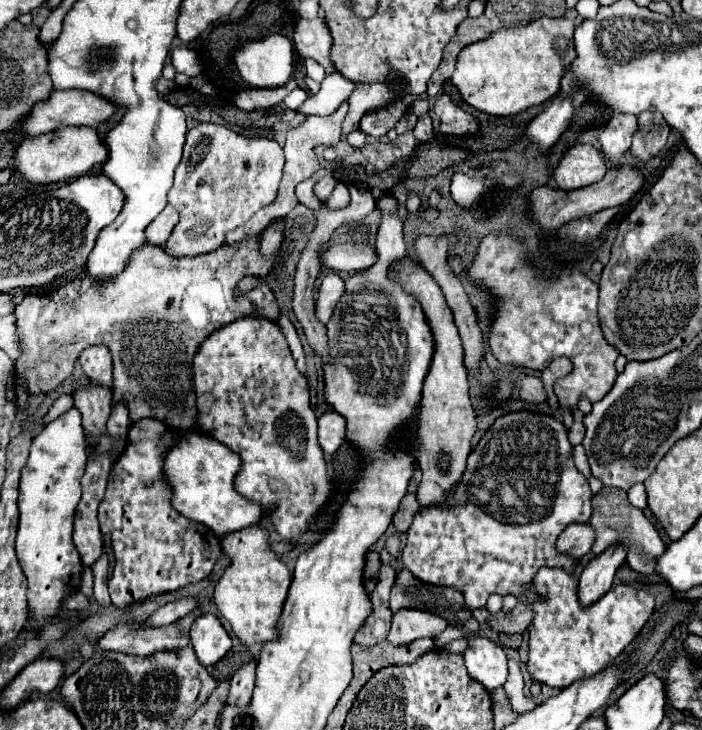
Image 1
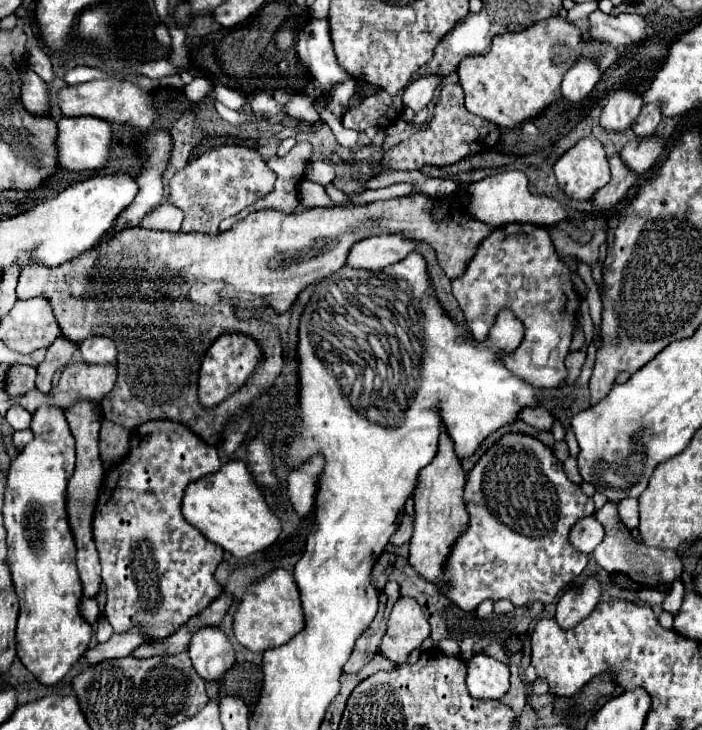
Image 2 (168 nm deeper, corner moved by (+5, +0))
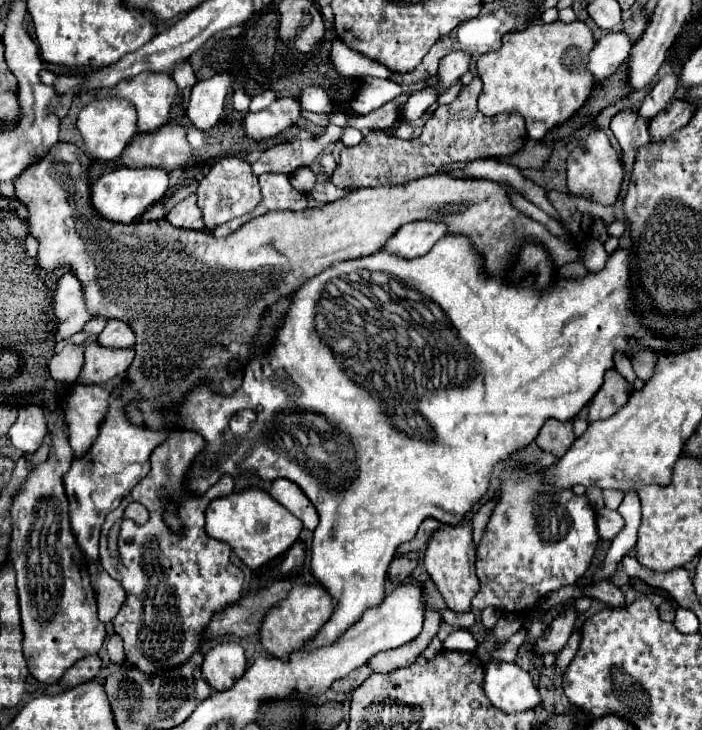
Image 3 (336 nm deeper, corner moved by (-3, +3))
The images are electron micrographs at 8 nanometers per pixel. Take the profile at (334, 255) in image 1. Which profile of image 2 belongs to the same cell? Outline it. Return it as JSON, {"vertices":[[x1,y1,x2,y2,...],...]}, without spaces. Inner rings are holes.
{"vertices":[[376,235,352,247,352,255,348,255,348,265,356,269,384,269,402,261,414,249,416,241,406,239,404,235]]}

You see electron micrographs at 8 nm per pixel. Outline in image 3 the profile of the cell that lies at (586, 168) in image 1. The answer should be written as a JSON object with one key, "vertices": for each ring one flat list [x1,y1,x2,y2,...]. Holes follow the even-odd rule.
{"vertices":[[600,130,590,132,568,156,566,160,568,170,568,190,576,196,582,196,586,200,610,206,616,202,620,194,620,184,624,178,624,170,620,164,620,154,612,148,608,136]]}

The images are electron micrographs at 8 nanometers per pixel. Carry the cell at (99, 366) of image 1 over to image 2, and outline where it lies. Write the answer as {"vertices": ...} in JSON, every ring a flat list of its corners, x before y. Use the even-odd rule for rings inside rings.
{"vertices":[[92,335,80,343,80,351,86,363,114,363,116,361,116,343,104,335]]}

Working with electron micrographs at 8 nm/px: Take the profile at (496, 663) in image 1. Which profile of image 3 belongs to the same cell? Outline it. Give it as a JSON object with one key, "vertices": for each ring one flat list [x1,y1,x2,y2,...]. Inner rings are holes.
{"vertices":[[490,662,484,668,484,692,492,706,510,714,540,704,540,694,526,670,512,662]]}

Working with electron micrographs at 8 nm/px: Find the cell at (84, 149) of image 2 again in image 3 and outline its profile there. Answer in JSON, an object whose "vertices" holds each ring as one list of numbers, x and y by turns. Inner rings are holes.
{"vertices":[[114,98,92,100,88,106,84,106,80,110,76,126,82,134,84,146,90,152,90,156,96,158,96,160,104,160,104,162,120,158,120,154,126,148,128,140,138,130,136,128,136,110,134,110,134,106,124,102,124,100,114,100]]}

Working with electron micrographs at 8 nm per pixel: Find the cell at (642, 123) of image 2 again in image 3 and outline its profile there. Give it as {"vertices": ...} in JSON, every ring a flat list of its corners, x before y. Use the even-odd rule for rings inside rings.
{"vertices":[[666,74,666,76,662,76,662,78,652,86,652,90,648,92,648,96,644,98,638,114,644,116,644,118,648,118,648,120,654,118,660,110,664,110,664,108,670,104,670,100,674,98,676,88,678,88,678,78,676,78,676,74]]}

